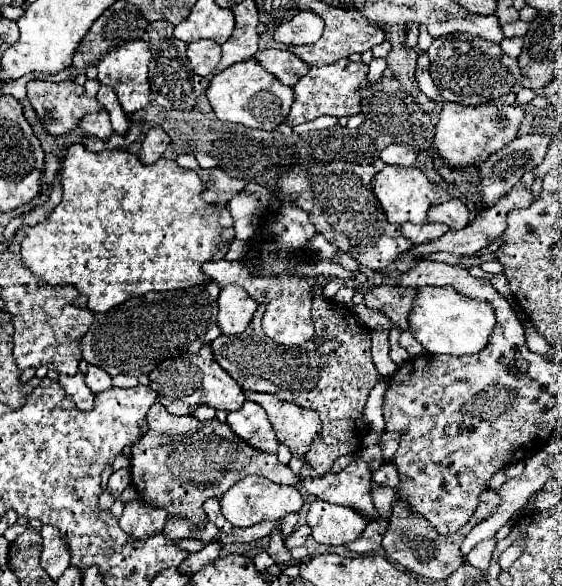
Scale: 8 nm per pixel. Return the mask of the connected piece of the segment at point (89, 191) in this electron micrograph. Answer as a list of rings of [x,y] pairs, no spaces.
[[[75,143],[67,149],[67,159],[61,163],[61,187],[63,187],[63,199],[55,207],[51,217],[47,217],[43,223],[39,223],[35,227],[21,227],[25,231],[25,239],[21,241],[21,259],[45,283],[49,283],[49,285],[73,285],[81,295],[87,295],[93,313],[105,313],[111,307],[117,307],[123,301],[127,301],[131,297],[145,295],[149,291],[187,289],[191,285],[201,285],[201,283],[211,281],[201,271],[201,265],[205,261],[211,261],[211,259],[223,259],[227,249],[229,249],[229,243],[235,239],[235,237],[225,237],[225,231],[229,233],[233,229],[233,217],[231,217],[229,209],[227,207],[215,209],[215,205],[205,203],[201,199],[201,193],[205,191],[205,185],[199,179],[199,175],[195,171],[179,167],[173,159],[159,159],[155,165],[143,165],[137,155],[121,151],[121,149],[105,149],[105,151],[91,153],[81,143]]]

